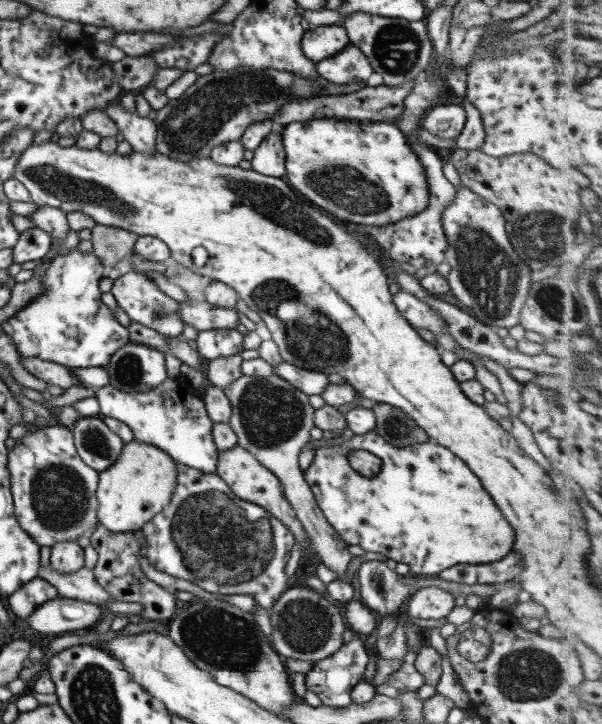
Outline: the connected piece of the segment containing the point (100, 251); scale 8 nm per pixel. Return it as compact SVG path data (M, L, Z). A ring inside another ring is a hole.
M95 224L91 231L92 253L105 267L114 266L124 256L134 254L138 234L116 226L104 226L104 224Z

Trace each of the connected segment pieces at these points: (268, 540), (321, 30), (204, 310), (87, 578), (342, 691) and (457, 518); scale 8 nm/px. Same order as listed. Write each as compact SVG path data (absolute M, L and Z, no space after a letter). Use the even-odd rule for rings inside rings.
M176 463L176 487L170 502L141 531L146 537L144 553L150 565L170 576L191 580L206 592L249 594L262 608L270 611L276 600L292 587L285 565L295 543L294 534L265 508L232 493L232 489L215 472L206 473Z
M342 24L322 25L309 28L301 39L301 50L308 60L317 63L325 58L336 55L350 42L347 31Z
M187 300L180 303L180 317L184 321L184 326L194 325L198 332L210 329L230 329L238 326L238 313L234 308L220 308L207 301L195 303Z
M40 565L38 578L44 578L52 584L60 597L78 599L94 604L112 601L110 594L100 587L93 570L87 567L82 567L72 573L62 573L52 569L51 565Z
M355 633L354 637L344 643L332 656L322 661L316 661L306 674L307 688L315 692L323 705L332 708L344 708L352 704L351 692L354 685L364 680L364 672L370 661L370 654L364 645L365 636Z
M375 430L352 435L349 440L336 446L317 448L314 462L303 473L319 510L344 542L362 546L366 552L384 554L396 562L404 562L413 575L434 577L460 563L480 565L496 562L514 549L513 527L504 519L480 479L448 448L431 440L396 448ZM352 450L366 450L380 458L380 472L374 477L367 477L352 469L347 460Z

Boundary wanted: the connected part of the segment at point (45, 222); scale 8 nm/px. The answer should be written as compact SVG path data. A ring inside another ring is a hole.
M40 206L29 218L36 222L36 228L41 228L44 232L50 234L51 248L46 256L40 260L41 263L44 263L44 260L48 261L50 257L57 256L54 243L58 243L58 239L65 239L68 230L70 230L67 213L59 208Z

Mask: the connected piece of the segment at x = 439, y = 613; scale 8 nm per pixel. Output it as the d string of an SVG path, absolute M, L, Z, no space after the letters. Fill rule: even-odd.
M422 587L407 600L407 614L420 620L446 619L452 608L456 606L455 597L450 591L440 587Z

